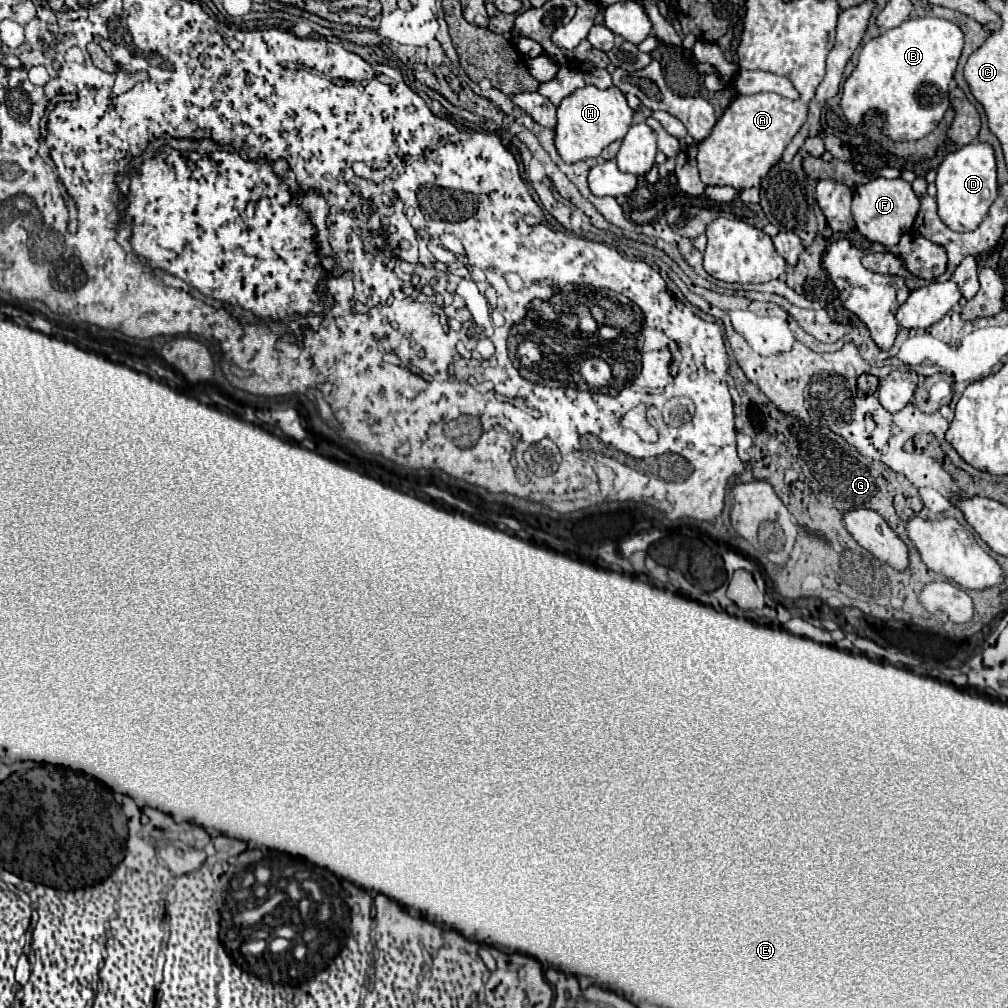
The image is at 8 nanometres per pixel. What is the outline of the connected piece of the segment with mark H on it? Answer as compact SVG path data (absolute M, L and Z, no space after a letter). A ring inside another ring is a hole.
M592 85L582 87L572 93L558 105L558 123L554 129L554 145L564 163L576 163L590 157L598 157L604 147L612 141L622 139L632 123L632 109L626 103L626 97L620 89L612 87L608 91L600 91Z

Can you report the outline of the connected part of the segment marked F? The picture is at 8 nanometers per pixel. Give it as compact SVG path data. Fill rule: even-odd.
M874 177L868 183L860 185L854 191L854 201L852 201L852 217L856 223L856 229L872 243L882 243L886 247L892 247L900 241L904 233L912 229L916 211L920 209L920 201L914 195L910 183L902 179L882 179Z

